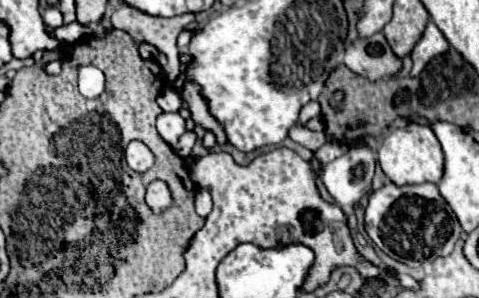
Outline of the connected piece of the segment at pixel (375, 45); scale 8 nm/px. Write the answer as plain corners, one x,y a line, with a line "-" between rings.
374,33
372,37
358,37
350,43
344,55
344,65
356,75
376,81
396,75
402,67
402,61
392,53
384,35

